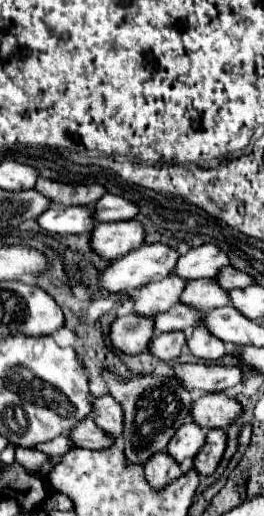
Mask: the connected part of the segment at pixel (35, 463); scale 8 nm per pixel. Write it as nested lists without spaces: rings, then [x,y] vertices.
[[[19,449],[17,451],[17,463],[25,465],[29,469],[35,469],[37,473],[39,473],[39,469],[43,469],[43,477],[47,477],[49,471],[53,469],[47,459],[49,459],[49,455],[35,451],[35,449]]]

